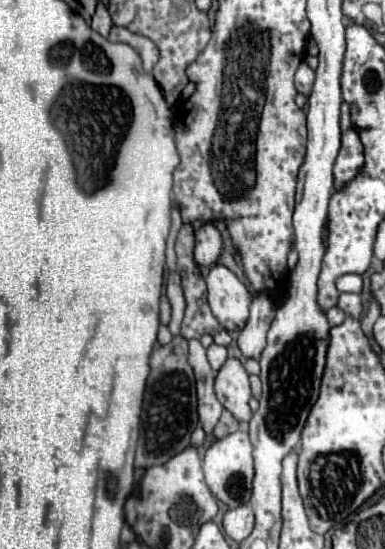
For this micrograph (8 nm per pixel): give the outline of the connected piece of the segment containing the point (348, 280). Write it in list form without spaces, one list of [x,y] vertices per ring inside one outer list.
[[[341,275],[335,285],[339,287],[339,291],[359,293],[361,287],[363,287],[363,279],[361,279],[361,275]]]

